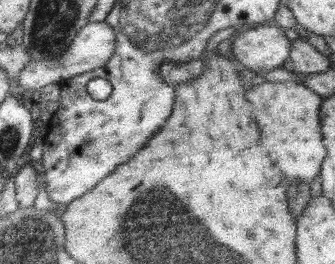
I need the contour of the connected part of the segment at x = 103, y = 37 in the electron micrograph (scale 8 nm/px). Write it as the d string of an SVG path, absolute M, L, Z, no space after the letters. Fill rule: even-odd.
M91 22L77 35L73 45L59 59L31 61L16 78L17 85L27 93L33 93L33 91L42 91L47 85L60 84L63 80L105 67L119 49L120 44L117 43L117 39L117 31L112 25L106 22Z

